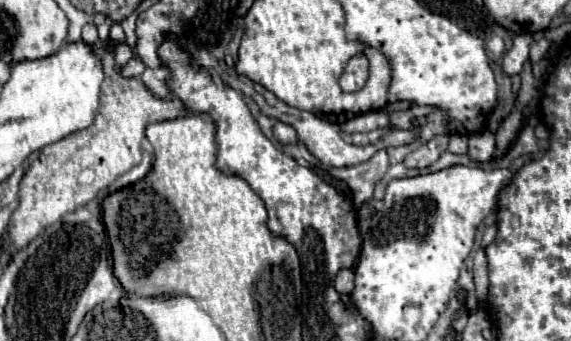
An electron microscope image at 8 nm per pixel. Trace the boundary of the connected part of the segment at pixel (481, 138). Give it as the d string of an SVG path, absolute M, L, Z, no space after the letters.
M488 131L486 133L480 133L480 135L472 135L468 139L468 157L472 161L478 161L478 163L490 161L494 149L496 149L494 135L488 133Z

